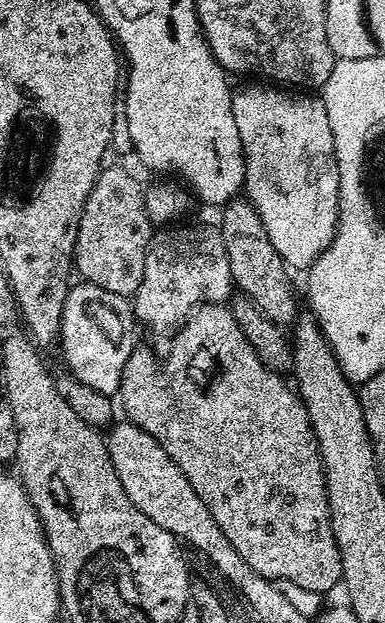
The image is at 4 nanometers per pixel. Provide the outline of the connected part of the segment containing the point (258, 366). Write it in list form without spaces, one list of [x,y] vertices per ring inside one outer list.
[[[219,303],[208,304],[198,310],[198,313],[188,322],[188,327],[187,334],[185,334],[186,331],[182,334],[183,339],[174,342],[174,344],[176,343],[176,355],[184,357],[187,365],[159,365],[158,359],[153,354],[139,351],[136,351],[127,360],[118,392],[118,396],[123,397],[123,409],[127,412],[124,413],[126,420],[149,431],[149,435],[153,435],[153,439],[157,439],[157,443],[161,443],[161,447],[167,452],[169,459],[173,459],[173,463],[177,463],[177,467],[181,467],[185,479],[189,479],[189,483],[193,487],[193,491],[197,491],[201,503],[205,503],[205,507],[209,507],[209,511],[213,515],[217,527],[221,527],[225,539],[229,539],[229,543],[233,543],[233,547],[237,547],[237,555],[241,555],[241,559],[245,559],[245,563],[249,563],[249,567],[253,567],[253,571],[257,571],[257,575],[276,583],[288,581],[291,587],[303,589],[309,595],[329,592],[335,584],[338,586],[342,582],[343,564],[335,532],[331,526],[331,509],[327,506],[327,474],[323,472],[319,440],[315,437],[315,431],[311,426],[311,417],[307,414],[307,409],[298,392],[292,386],[290,389],[283,382],[286,380],[280,374],[264,365],[263,360],[257,355],[257,351],[253,351],[249,339],[245,339],[237,319],[233,319],[230,308]]]

